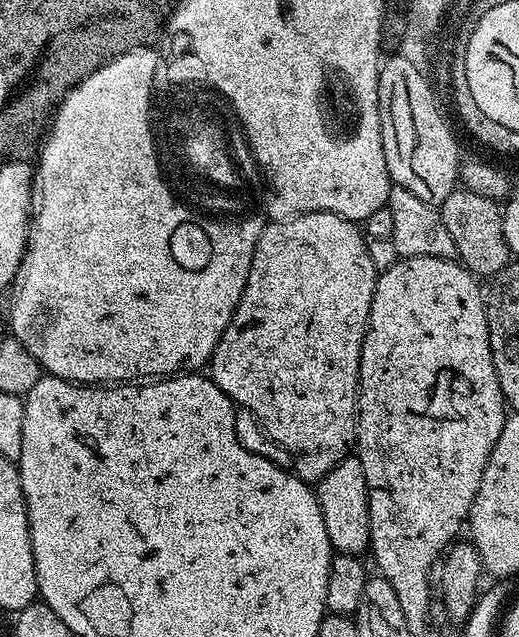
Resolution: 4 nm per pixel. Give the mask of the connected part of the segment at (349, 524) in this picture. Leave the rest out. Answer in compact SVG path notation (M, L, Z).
M351 454L343 458L336 467L328 470L324 478L317 481L316 495L320 502L320 510L324 514L324 526L328 529L330 545L335 553L343 556L361 557L370 547L370 507L368 506L368 482L364 482L364 466L357 455Z

